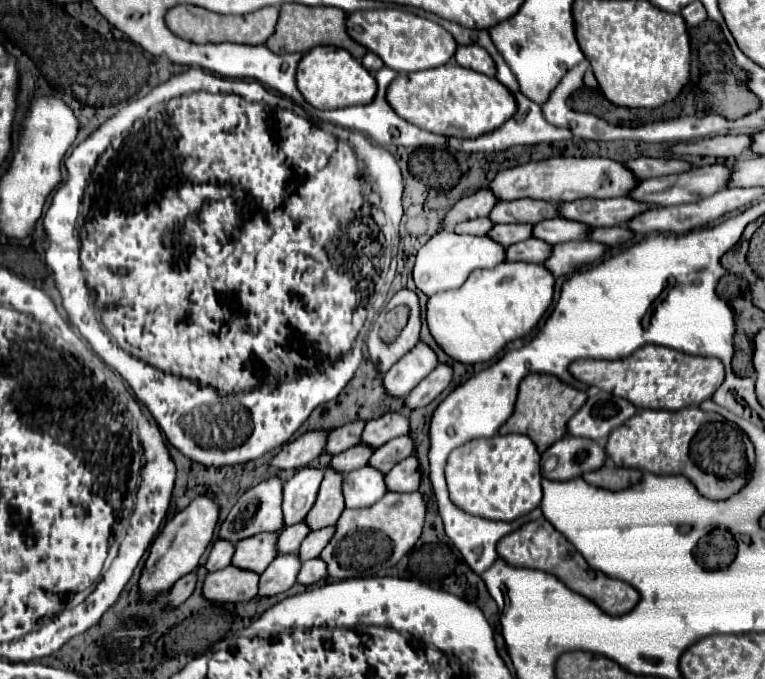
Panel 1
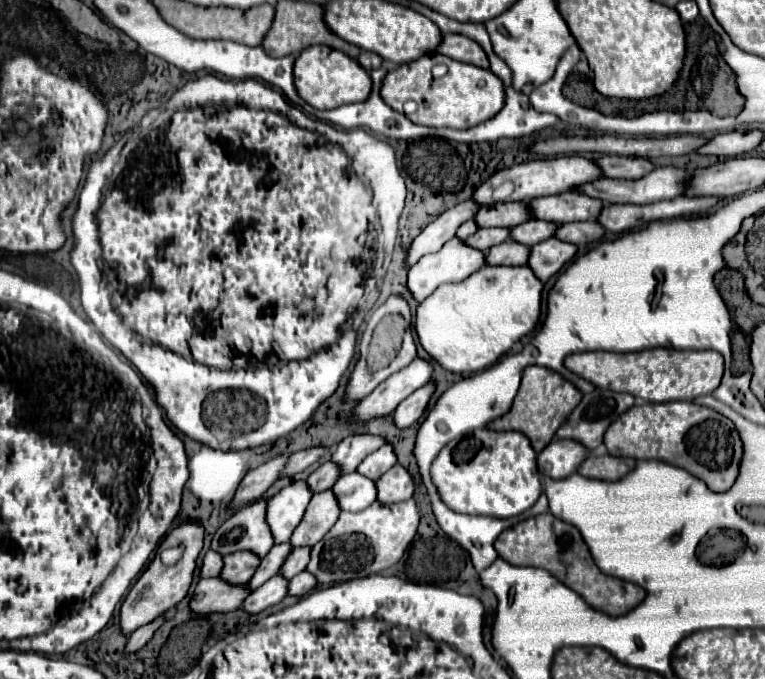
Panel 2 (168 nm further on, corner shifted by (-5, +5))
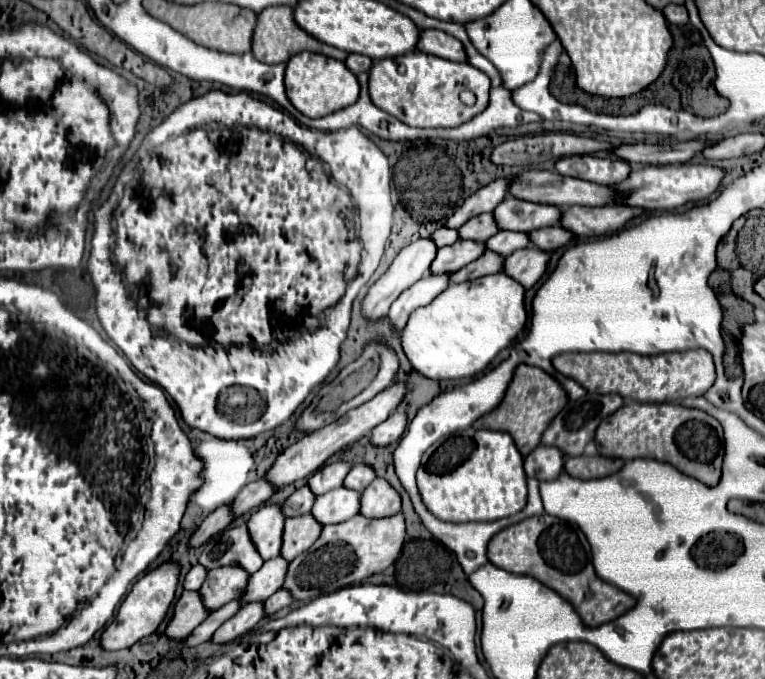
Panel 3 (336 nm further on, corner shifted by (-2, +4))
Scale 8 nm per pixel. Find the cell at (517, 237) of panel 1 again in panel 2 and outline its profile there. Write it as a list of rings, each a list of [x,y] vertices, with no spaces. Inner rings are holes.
[[[479,228],[477,234],[467,238],[465,242],[479,250],[489,250],[495,244],[501,244],[509,238],[509,228]]]

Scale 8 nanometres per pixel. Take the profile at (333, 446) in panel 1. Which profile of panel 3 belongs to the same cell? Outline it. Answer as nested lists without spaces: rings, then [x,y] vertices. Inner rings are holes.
[[[264,479],[248,483],[238,493],[238,497],[230,503],[230,511],[232,511],[234,519],[240,519],[246,513],[250,513],[250,511],[258,509],[260,505],[264,505],[272,497],[272,493],[274,493],[274,489],[270,487],[270,483],[264,483]]]

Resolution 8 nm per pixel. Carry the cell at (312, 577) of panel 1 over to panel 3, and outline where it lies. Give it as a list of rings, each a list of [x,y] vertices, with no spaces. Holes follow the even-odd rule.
[[[286,589],[276,591],[276,593],[270,595],[270,597],[266,599],[266,603],[264,603],[264,607],[266,607],[266,617],[274,615],[274,613],[280,611],[282,607],[288,607],[290,603],[292,603],[292,597],[290,597],[290,593],[288,593]]]

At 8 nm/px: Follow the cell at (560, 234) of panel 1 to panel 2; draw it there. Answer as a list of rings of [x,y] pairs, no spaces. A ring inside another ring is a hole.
[[[529,220],[523,222],[521,226],[511,228],[511,238],[527,244],[527,246],[535,246],[537,242],[543,242],[551,236],[555,236],[557,232],[557,224],[555,222],[541,222],[541,220]]]

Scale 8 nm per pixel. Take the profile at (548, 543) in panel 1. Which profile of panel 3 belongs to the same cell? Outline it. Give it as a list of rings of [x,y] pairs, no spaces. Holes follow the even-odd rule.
[[[546,513],[528,517],[494,535],[488,543],[488,559],[500,569],[530,575],[556,591],[562,599],[572,603],[582,623],[588,627],[598,627],[602,623],[614,621],[636,603],[630,595],[602,581],[594,573],[590,563],[590,545],[580,527]]]

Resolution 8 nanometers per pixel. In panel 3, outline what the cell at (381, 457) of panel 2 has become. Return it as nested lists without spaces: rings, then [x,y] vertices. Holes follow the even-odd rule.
[[[360,463],[360,465],[354,465],[354,467],[350,469],[350,473],[346,475],[346,479],[344,479],[344,487],[350,487],[350,489],[362,493],[362,491],[372,483],[374,477],[376,477],[374,469],[372,469],[370,465]]]

